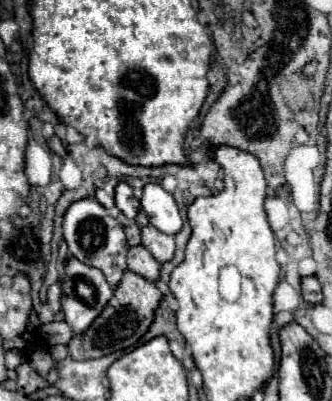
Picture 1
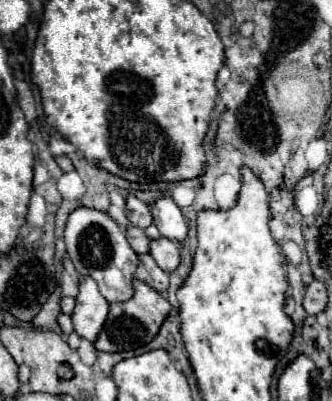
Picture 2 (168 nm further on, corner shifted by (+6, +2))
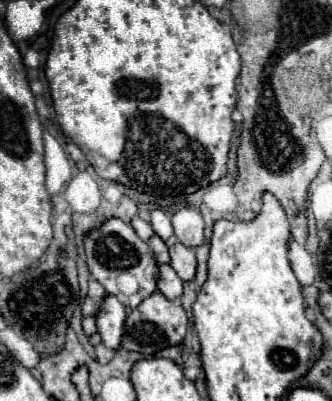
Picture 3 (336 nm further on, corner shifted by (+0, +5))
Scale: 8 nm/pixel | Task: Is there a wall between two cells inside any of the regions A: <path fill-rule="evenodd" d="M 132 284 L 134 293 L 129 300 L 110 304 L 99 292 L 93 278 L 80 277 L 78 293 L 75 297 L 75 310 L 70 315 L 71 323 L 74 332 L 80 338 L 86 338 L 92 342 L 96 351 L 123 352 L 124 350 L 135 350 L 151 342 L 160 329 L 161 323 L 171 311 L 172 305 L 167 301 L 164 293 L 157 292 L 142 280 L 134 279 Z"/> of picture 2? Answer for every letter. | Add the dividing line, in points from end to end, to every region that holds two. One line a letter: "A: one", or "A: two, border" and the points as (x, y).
A: two, border (110, 304), (105, 321), (92, 343)

